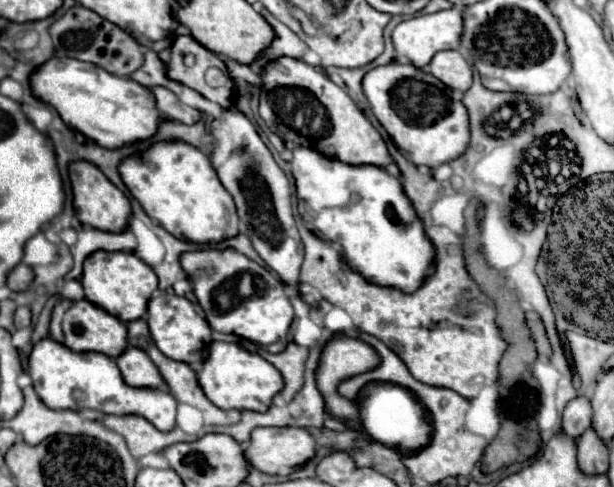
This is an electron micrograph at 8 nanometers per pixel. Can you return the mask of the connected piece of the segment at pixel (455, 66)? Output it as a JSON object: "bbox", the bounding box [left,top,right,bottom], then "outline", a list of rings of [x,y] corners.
{"bbox":[429,50,473,92],"outline":[[[459,50],[437,52],[429,62],[429,72],[441,82],[445,82],[445,86],[449,86],[451,90],[465,92],[473,82],[471,66]]]}

